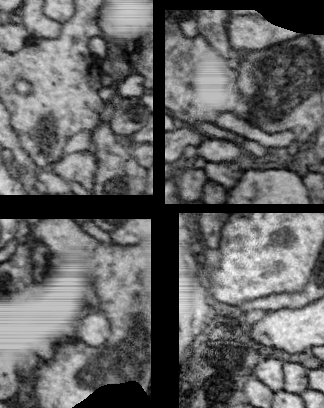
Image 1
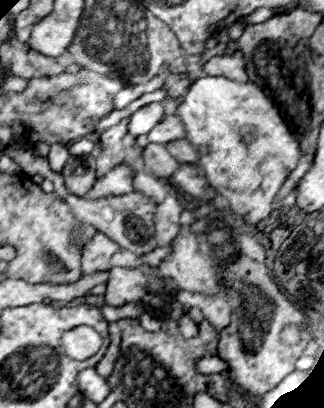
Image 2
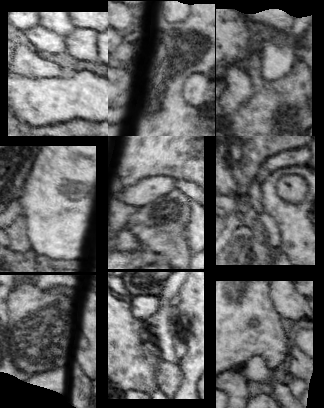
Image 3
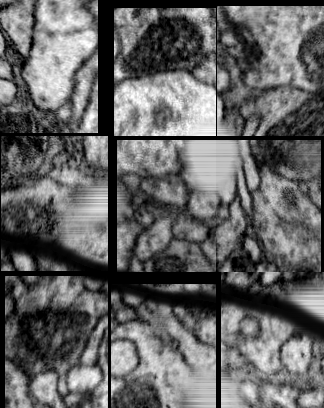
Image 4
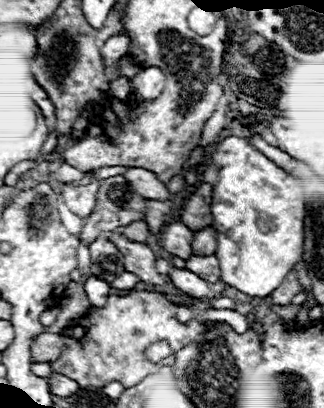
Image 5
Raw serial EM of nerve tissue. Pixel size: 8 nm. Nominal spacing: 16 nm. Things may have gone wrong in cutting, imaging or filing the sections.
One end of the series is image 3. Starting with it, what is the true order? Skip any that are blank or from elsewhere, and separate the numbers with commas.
3, 5, 1, 4, 2

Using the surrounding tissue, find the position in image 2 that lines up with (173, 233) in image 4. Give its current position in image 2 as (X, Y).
(159, 204)

